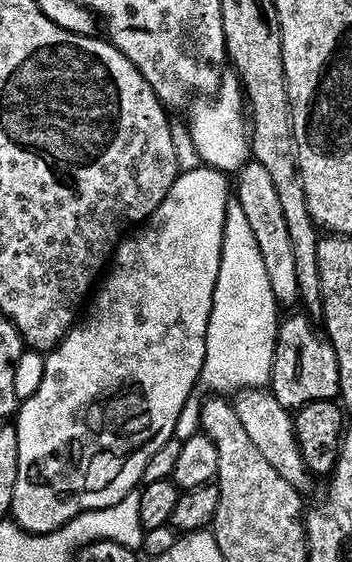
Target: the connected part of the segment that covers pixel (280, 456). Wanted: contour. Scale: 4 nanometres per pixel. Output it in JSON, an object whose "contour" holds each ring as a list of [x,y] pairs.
{"contour":[[[249,387],[237,391],[232,396],[231,404],[239,417],[239,422],[243,424],[244,430],[251,437],[252,444],[257,446],[259,453],[270,462],[271,467],[297,490],[307,490],[312,476],[298,449],[297,436],[293,431],[294,418],[290,410],[276,401],[271,391],[260,387]]]}

